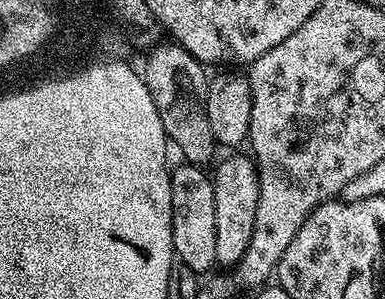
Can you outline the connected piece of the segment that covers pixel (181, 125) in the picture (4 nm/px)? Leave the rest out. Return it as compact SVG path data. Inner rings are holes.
M175 41L158 42L158 50L145 65L143 77L149 86L152 106L161 115L164 133L173 144L180 146L183 158L197 165L213 162L212 154L218 151L218 144L210 129L207 119L207 91L210 80L205 64L197 59ZM212 159L212 160L211 160Z

